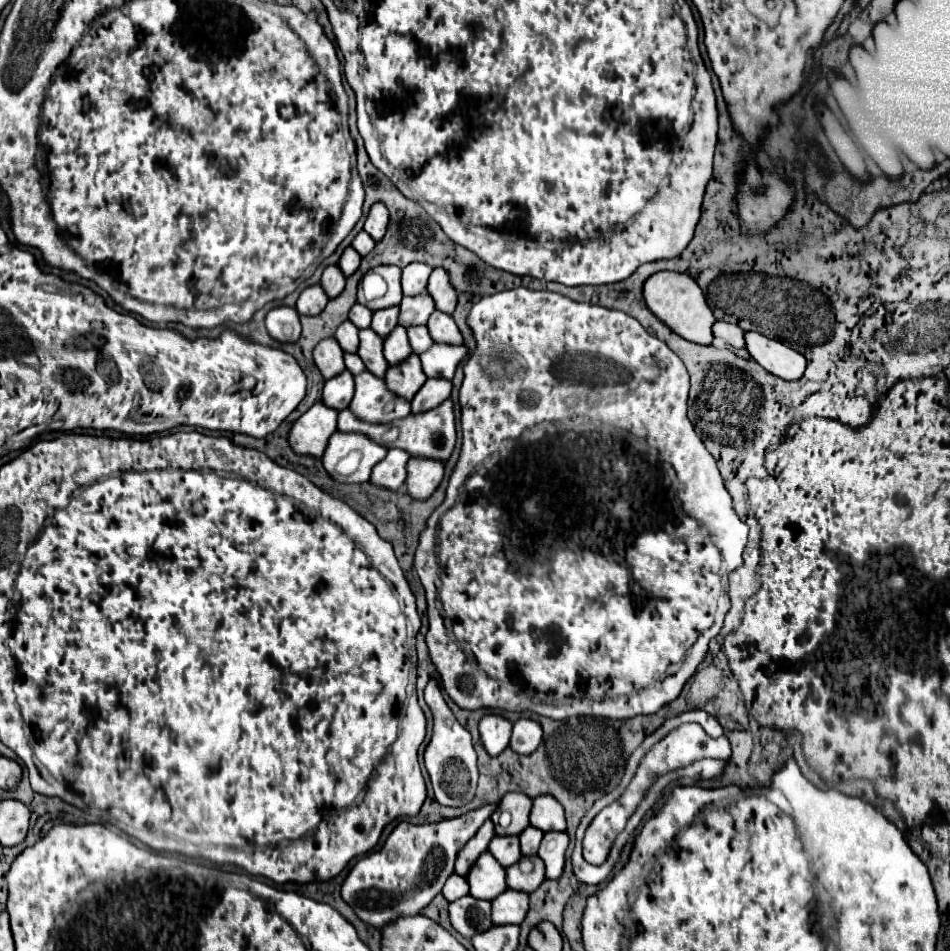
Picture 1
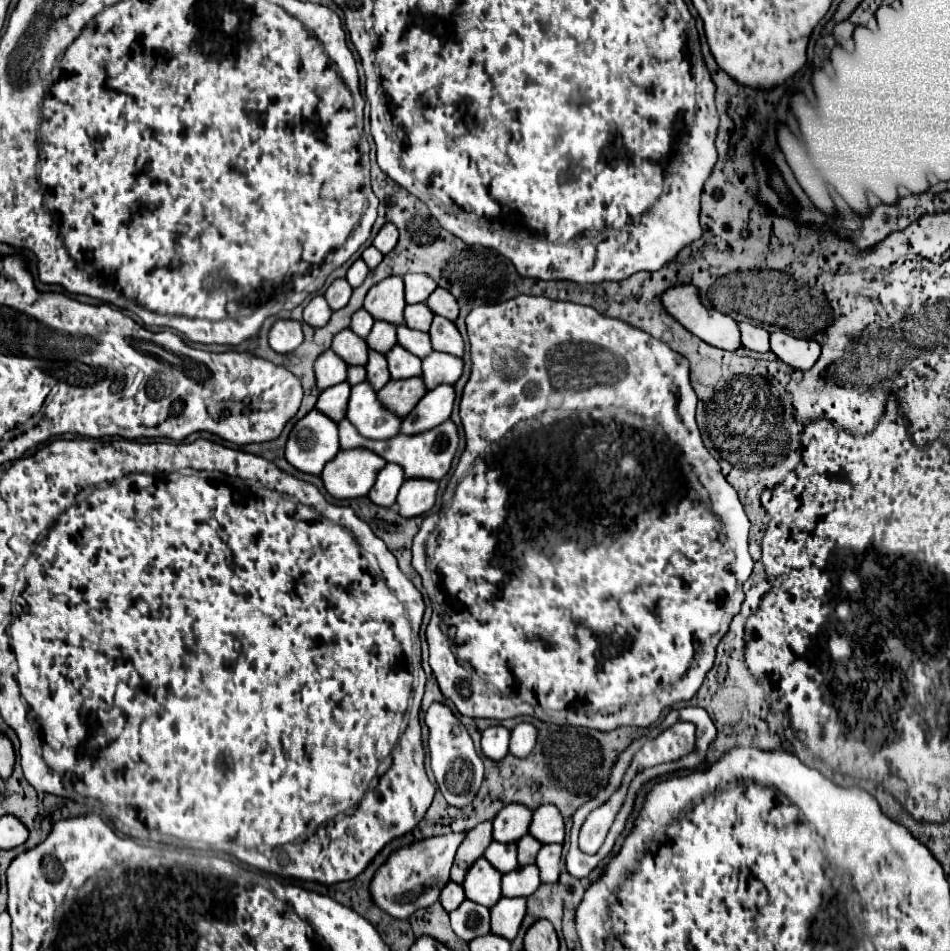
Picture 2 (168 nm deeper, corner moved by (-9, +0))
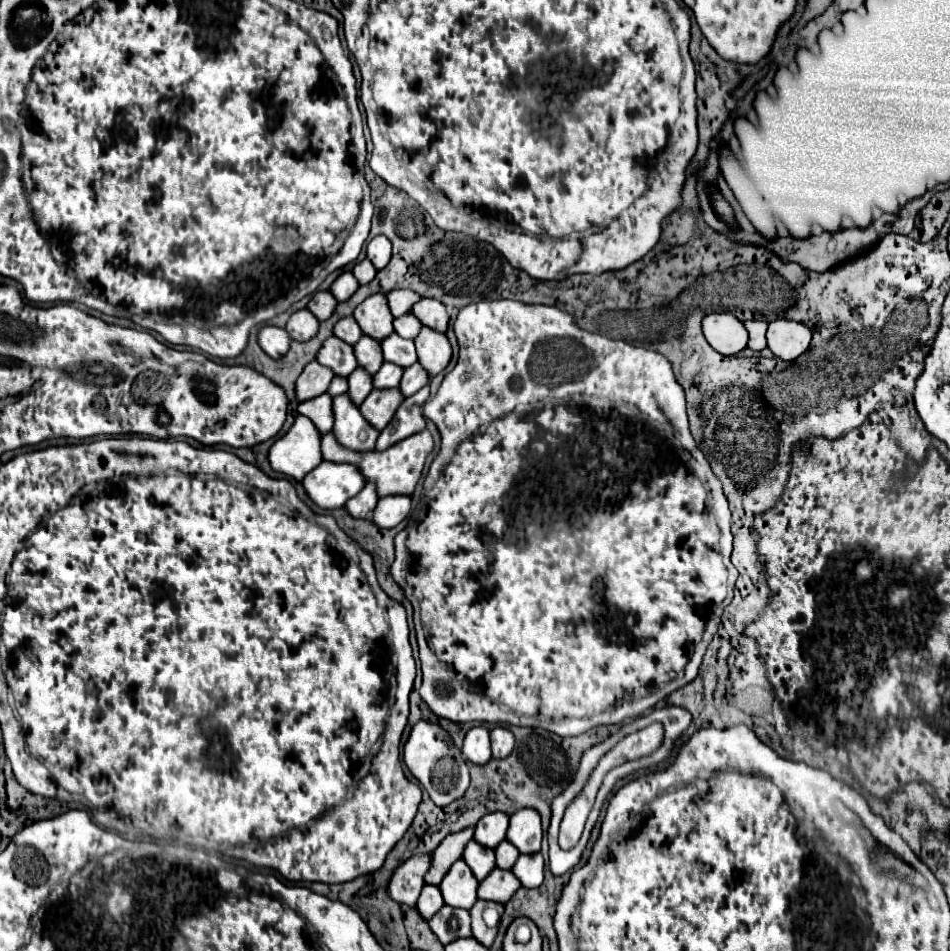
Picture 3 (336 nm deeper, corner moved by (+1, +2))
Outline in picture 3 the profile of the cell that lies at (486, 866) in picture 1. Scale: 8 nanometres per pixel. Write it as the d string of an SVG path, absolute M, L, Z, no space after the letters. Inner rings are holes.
M459 859L449 869L449 873L439 885L445 903L449 903L451 907L463 907L463 909L471 909L475 905L477 887L479 887L479 881L473 877L473 871L463 859Z

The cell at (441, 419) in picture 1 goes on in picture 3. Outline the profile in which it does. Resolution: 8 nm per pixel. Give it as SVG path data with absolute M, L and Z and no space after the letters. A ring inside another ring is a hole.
M425 429L421 433L415 433L395 445L391 445L389 449L385 451L353 451L345 445L341 445L335 437L333 431L325 433L323 435L323 441L321 441L321 453L323 453L323 459L327 461L335 461L335 463L353 463L361 469L361 473L365 473L365 479L367 481L377 481L377 491L379 491L379 497L387 497L387 495L411 495L421 479L421 473L423 473L423 467L425 467L425 461L429 457L429 453L433 451L435 443L433 443L433 437L431 433Z

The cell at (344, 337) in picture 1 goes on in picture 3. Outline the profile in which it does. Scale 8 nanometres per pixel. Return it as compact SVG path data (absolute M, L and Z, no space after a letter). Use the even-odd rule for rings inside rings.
M335 335L323 343L323 347L317 353L317 361L321 365L327 365L329 369L333 369L335 375L341 377L349 377L349 373L357 367L357 357L353 353L353 347Z

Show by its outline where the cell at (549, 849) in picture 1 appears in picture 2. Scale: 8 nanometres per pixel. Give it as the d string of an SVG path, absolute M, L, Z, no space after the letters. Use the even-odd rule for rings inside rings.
M541 845L537 853L535 865L539 867L541 883L555 883L559 879L559 861L561 861L561 845Z

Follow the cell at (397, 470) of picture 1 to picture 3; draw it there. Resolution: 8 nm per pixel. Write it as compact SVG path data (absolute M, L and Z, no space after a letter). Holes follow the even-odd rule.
M369 481L365 485L365 489L361 493L357 493L357 497L353 497L353 499L349 499L345 503L345 507L349 509L349 513L353 517L357 517L357 519L369 519L371 513L373 513L373 509L375 509L375 505L377 505L377 501L379 501L377 485L373 481Z

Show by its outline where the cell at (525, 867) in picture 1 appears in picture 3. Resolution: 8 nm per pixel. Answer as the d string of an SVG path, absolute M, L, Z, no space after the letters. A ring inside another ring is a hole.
M493 869L481 883L479 883L479 899L487 901L497 901L497 903L507 903L515 891L521 887L521 881L511 871L503 869Z

